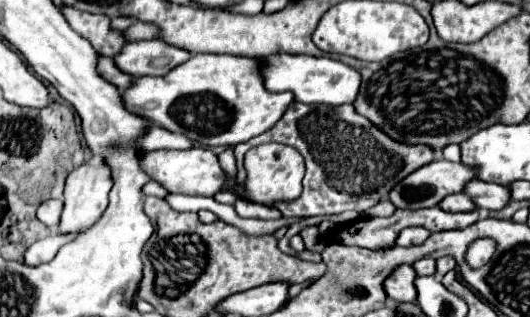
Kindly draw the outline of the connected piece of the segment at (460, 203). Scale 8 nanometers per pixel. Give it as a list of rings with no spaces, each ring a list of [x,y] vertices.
[[[463,192],[459,194],[451,194],[451,196],[445,196],[441,202],[439,202],[439,208],[447,210],[447,212],[469,212],[475,208],[475,204],[471,202],[471,198]]]

